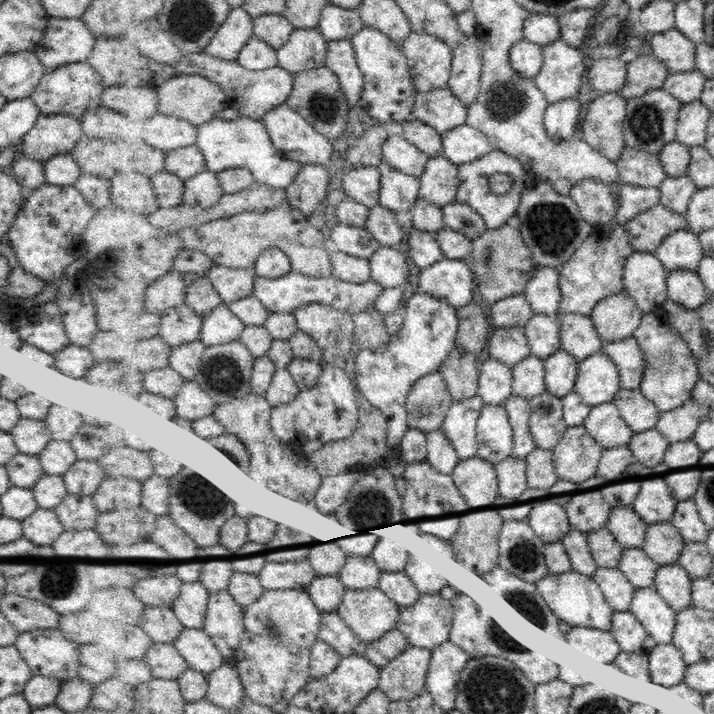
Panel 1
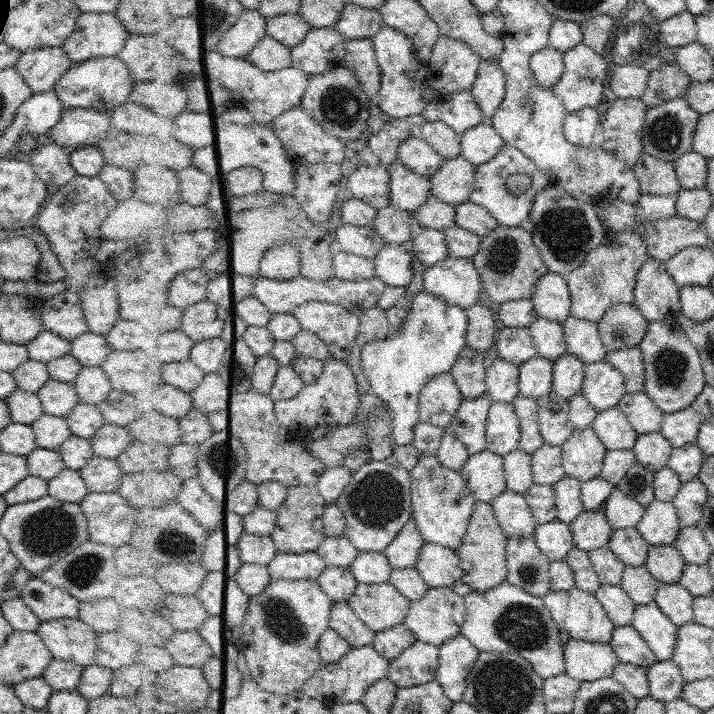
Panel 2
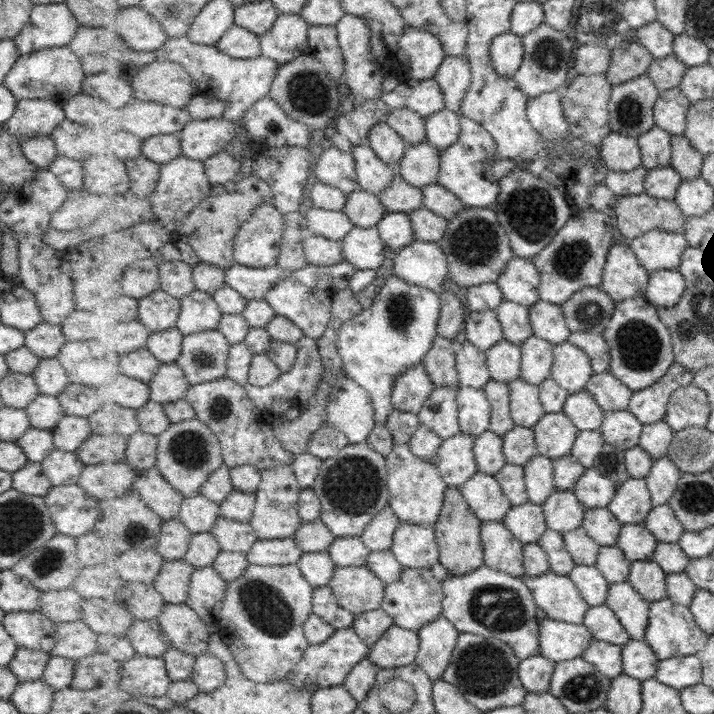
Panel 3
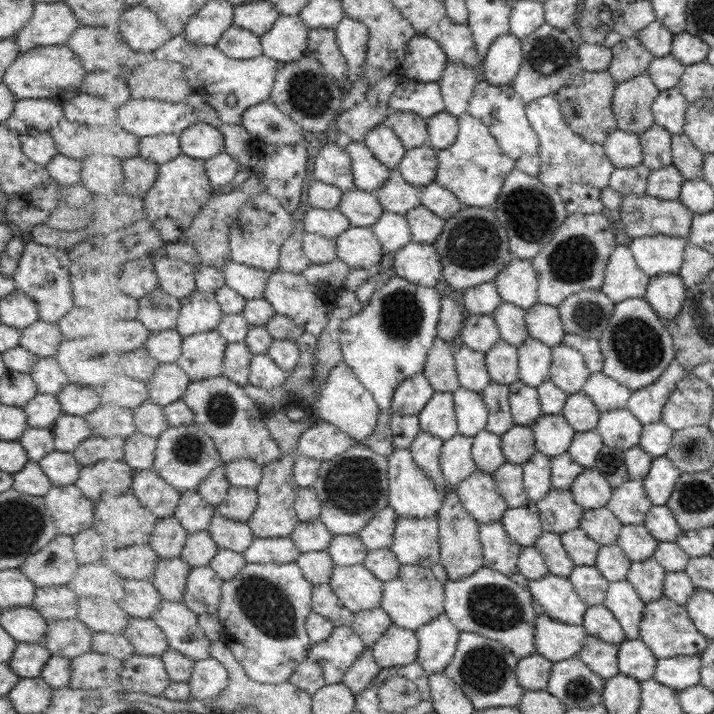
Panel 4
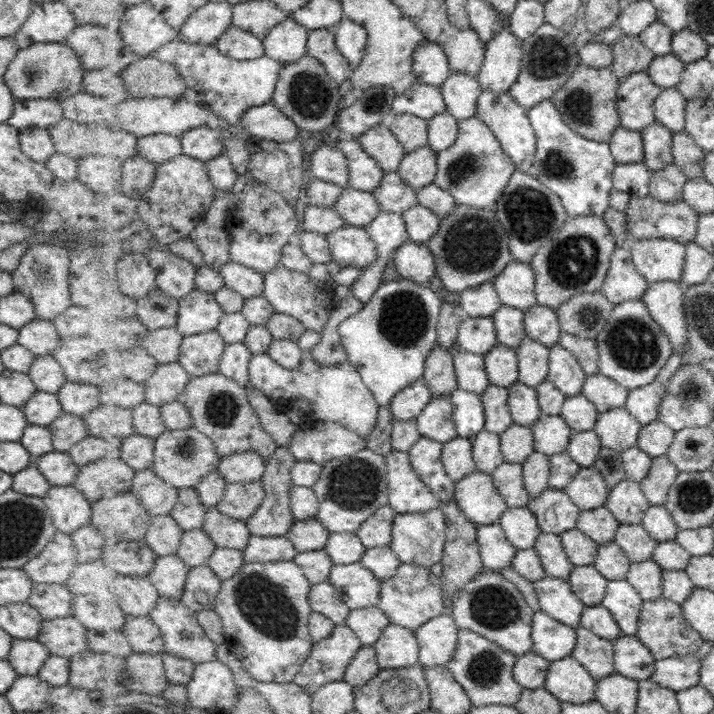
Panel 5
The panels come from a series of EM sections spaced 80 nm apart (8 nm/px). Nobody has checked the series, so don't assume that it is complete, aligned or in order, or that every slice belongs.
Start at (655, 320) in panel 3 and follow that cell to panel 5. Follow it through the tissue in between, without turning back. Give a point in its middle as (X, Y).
(634, 349)

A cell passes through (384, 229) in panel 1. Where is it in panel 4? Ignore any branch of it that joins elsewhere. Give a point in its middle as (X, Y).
(362, 207)

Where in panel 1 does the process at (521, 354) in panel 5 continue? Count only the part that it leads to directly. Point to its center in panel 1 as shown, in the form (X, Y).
(562, 370)

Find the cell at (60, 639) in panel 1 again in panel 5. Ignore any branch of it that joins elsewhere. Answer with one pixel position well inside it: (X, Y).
(20, 621)

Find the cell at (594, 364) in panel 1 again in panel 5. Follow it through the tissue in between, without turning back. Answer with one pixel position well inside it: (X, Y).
(566, 372)

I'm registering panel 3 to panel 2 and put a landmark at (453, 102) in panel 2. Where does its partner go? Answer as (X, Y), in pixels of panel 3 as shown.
(417, 86)

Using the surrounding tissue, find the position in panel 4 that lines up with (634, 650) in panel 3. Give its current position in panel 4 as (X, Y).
(634, 650)

